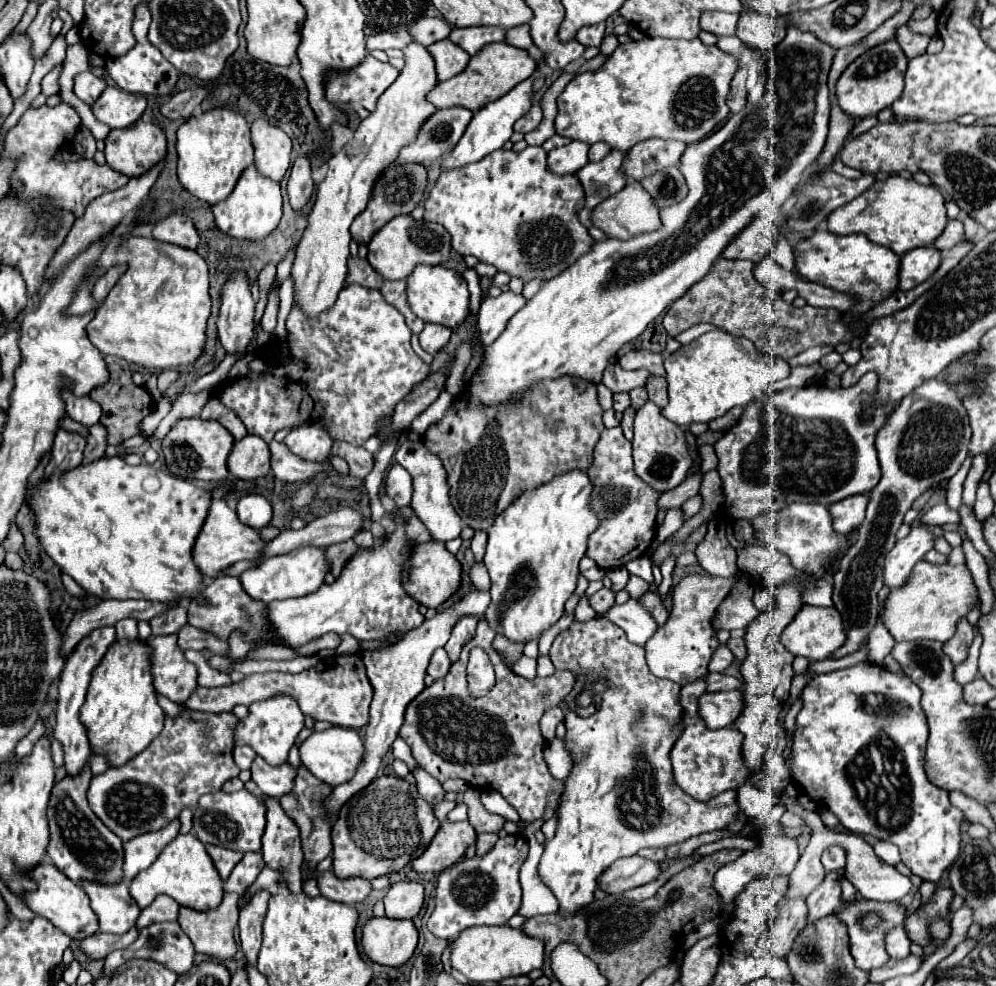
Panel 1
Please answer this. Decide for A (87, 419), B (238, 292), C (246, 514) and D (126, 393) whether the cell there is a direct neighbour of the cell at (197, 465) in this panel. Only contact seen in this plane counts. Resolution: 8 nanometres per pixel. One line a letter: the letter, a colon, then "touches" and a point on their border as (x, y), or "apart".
A: apart
B: apart
C: apart
D: apart

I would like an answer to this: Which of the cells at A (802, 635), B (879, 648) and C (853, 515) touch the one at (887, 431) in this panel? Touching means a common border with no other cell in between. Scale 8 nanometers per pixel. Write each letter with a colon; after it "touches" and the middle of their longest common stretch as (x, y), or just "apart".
A: touches (842, 626)
B: touches (874, 628)
C: touches (864, 515)

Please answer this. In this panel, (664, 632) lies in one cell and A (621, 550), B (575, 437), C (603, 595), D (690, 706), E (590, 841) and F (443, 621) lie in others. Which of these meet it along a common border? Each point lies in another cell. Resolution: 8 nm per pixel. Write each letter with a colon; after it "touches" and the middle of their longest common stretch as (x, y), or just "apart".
A: apart
B: apart
C: apart
D: touches (693, 681)
E: touches (656, 675)
F: apart

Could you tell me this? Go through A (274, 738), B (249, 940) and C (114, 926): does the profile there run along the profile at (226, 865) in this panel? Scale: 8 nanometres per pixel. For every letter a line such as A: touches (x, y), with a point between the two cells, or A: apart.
A: apart
B: apart
C: apart

